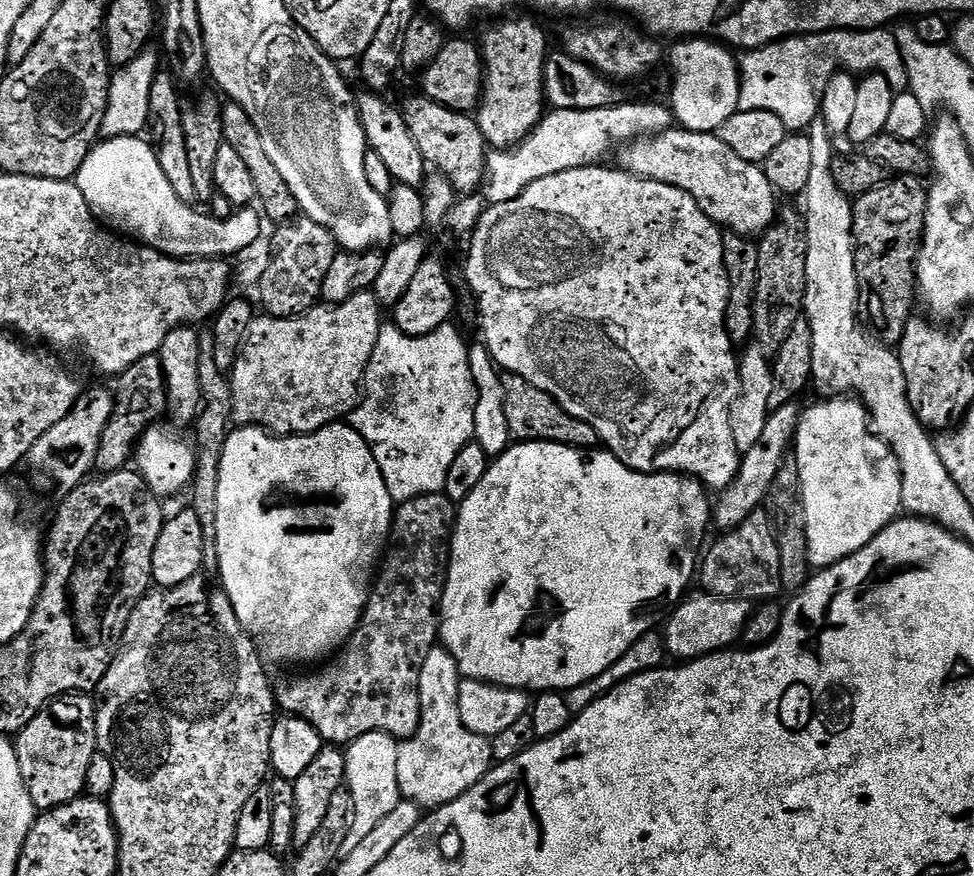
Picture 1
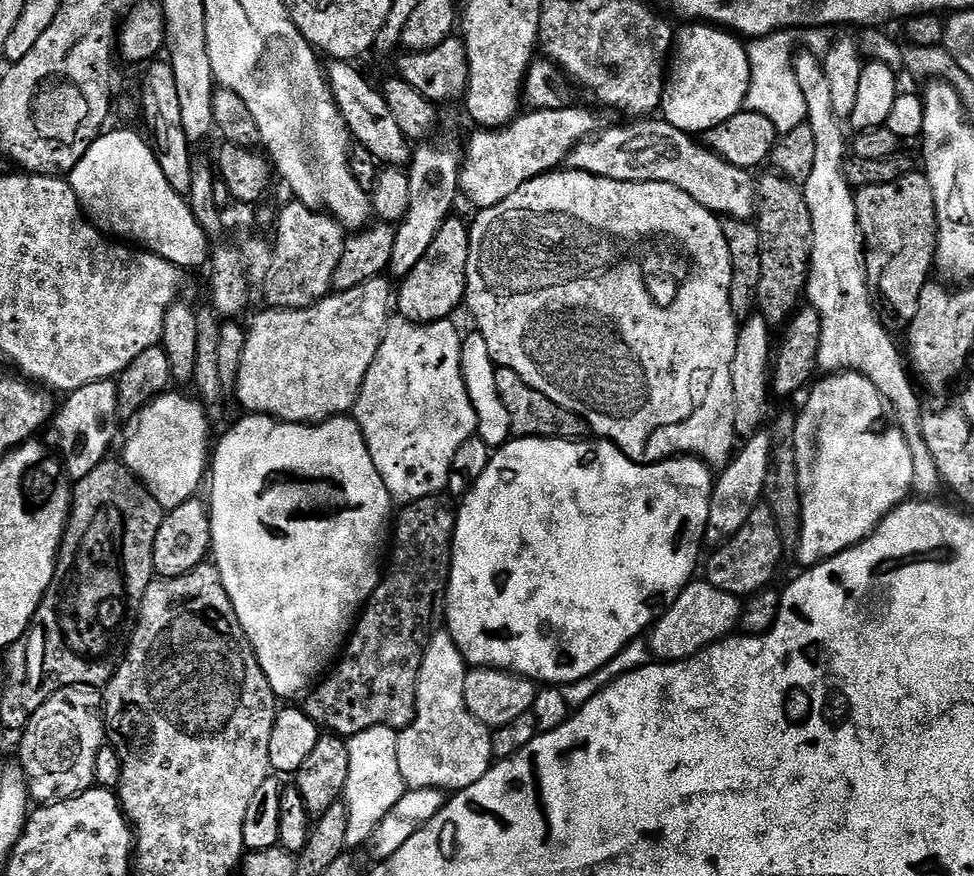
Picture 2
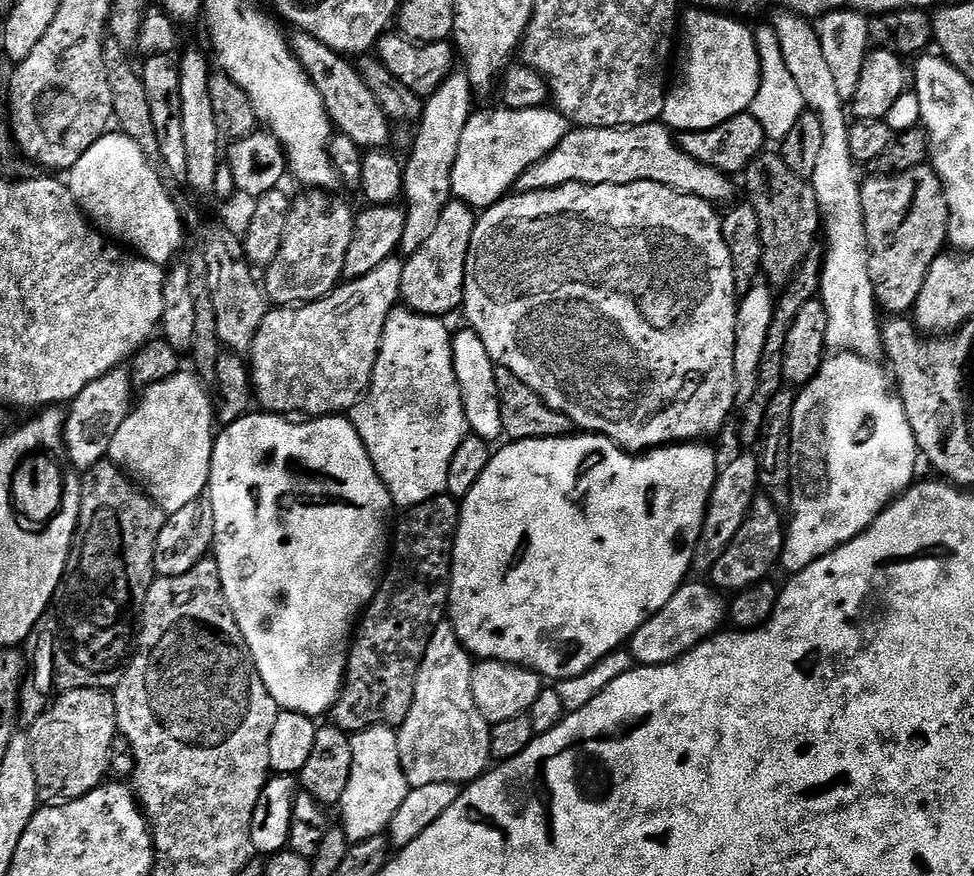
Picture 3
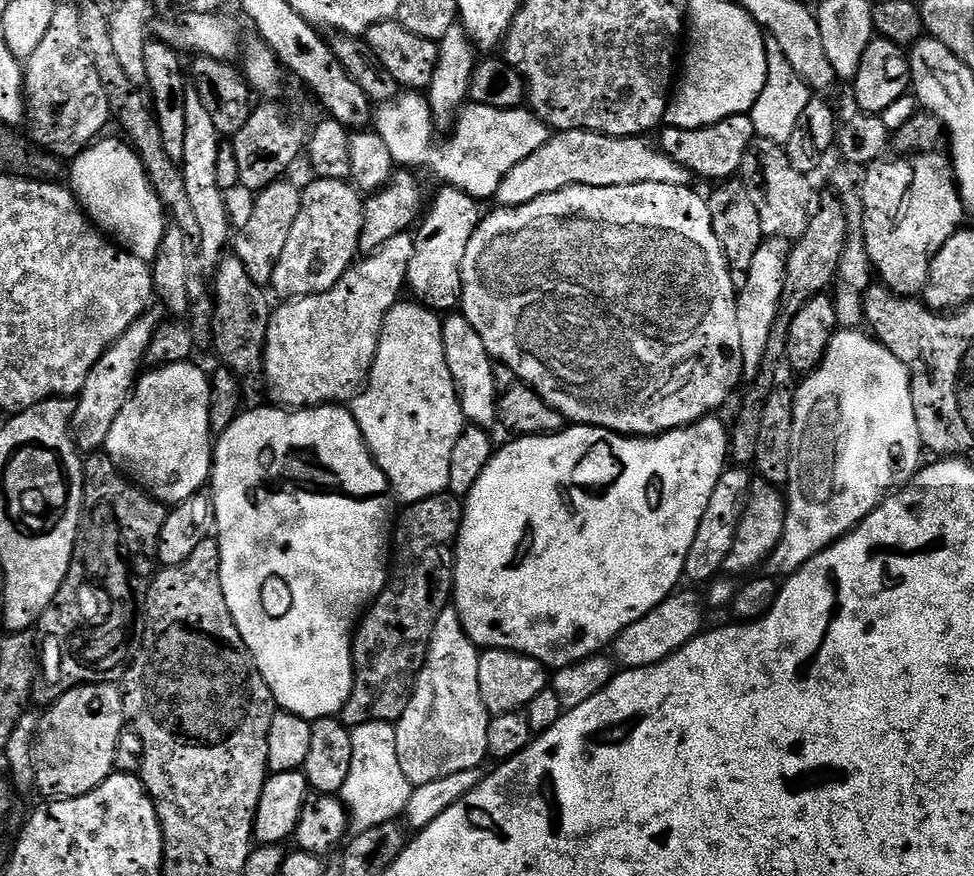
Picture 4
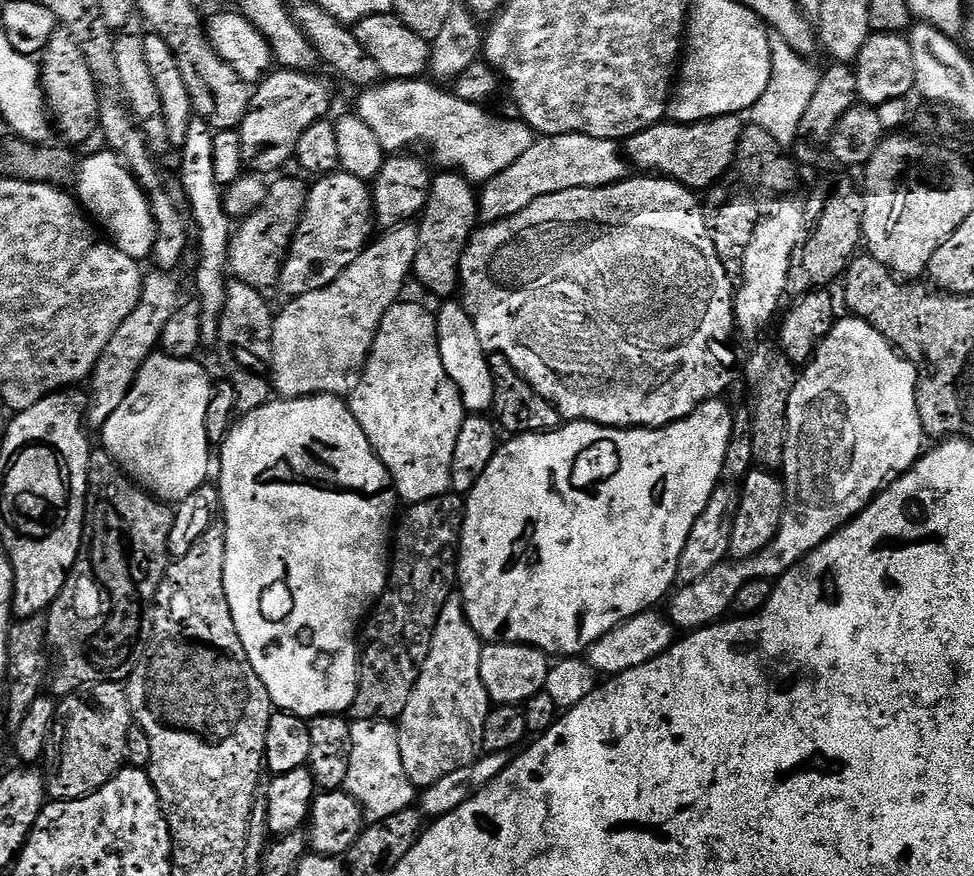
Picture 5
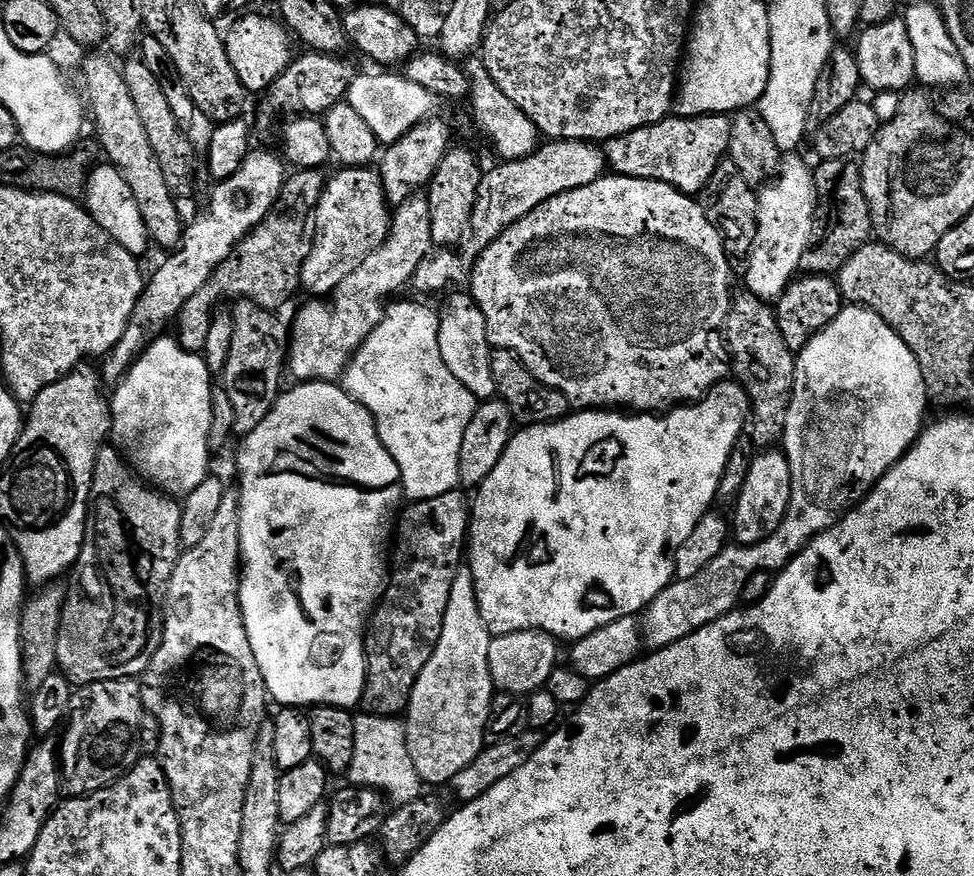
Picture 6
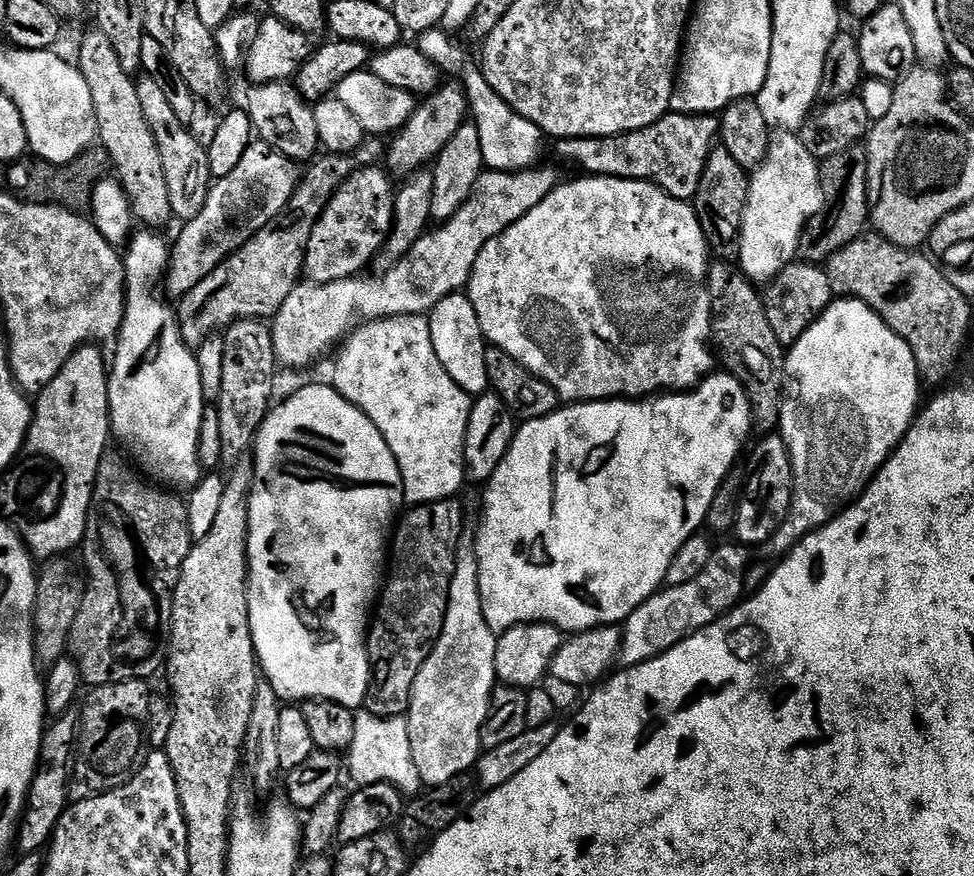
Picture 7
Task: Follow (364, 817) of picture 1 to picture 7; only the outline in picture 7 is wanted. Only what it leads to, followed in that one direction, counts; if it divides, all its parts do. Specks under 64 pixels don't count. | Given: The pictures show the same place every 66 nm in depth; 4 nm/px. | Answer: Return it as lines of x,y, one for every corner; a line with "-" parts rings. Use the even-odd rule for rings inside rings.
363,710
357,711
354,742
346,753
346,772
352,775
353,785
386,782
404,793
405,797
415,797
421,791
422,781
418,766
414,766
414,754
410,751
407,719
404,716
375,716

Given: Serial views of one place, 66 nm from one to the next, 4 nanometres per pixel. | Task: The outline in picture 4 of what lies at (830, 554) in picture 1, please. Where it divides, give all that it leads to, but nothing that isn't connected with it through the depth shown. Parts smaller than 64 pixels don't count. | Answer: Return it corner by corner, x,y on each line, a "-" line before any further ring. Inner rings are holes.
864,330
835,333
824,361
807,373
794,392
794,418
790,442
790,474
786,485
788,513
778,546
768,555
767,575
787,578
795,574
835,540
858,527
893,490
908,483
922,467
918,420
914,418
912,379
902,362

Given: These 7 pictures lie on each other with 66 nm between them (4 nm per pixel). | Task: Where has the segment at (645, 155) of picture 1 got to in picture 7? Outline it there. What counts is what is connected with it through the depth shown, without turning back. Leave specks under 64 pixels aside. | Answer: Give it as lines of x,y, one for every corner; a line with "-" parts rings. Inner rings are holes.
535,166
522,172
481,172
470,198
459,211
439,226
425,232
406,256
399,257
393,263
396,265
381,280
353,278
329,284
297,283
296,289
290,298
286,298
286,302
282,302
270,324
277,361
283,367
285,364
288,368
304,368
314,363
323,352
331,353
361,322
385,320
391,316
424,316
431,313
432,307
442,302
442,298
457,295
472,277
474,262
478,262
478,254
482,254
486,242
500,236
511,224
518,222
518,218
534,210
534,206
538,206
538,202
545,200
556,188
558,177
555,170
542,167

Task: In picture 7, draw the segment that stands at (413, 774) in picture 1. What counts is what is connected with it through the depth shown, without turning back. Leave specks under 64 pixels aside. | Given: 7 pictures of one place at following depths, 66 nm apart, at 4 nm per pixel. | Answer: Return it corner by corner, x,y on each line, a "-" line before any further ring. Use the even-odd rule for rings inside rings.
464,534
456,548
456,569
450,582
442,634
430,658
418,670
418,678
414,678
406,713
410,751
425,785
451,784
455,776
475,769
482,751
480,731
488,717
492,690
498,684
494,666
497,639
482,614
476,546
473,537

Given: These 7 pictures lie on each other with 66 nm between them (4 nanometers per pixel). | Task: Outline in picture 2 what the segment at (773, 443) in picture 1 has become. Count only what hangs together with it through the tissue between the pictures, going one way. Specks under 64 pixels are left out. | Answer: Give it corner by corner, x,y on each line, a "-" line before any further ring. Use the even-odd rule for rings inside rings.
759,430
747,437
744,449
733,455
728,461
727,468
723,469
715,477
712,485
712,497
710,498
710,518
706,522
705,541
709,545
719,546
724,544
750,518
750,514
755,510
757,504
764,498
764,487
766,486
766,470
770,468
770,454
772,453
772,437
767,431

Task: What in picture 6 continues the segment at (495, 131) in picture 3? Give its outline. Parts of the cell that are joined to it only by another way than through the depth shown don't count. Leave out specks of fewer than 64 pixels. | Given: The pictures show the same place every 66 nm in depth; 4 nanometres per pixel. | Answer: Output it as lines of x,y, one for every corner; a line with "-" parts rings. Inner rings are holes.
388,70
381,71
379,74
381,76
353,75
346,102
354,106
354,110
358,110
359,116
370,125
370,130
374,130
381,145
387,146
398,142
398,138
405,136
415,124
429,119
435,113
432,111
438,104
438,97
430,90
415,85
404,74
393,74

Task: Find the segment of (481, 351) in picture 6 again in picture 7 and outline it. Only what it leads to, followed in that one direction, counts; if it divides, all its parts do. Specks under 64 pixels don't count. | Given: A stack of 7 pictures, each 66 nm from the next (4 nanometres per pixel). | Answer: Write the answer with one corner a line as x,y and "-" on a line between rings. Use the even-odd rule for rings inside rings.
466,294
442,298
442,302
438,302
432,307
427,321
430,326
430,338
434,342
434,354
438,354
438,362
442,362
442,366
446,366
446,374
450,374
450,378
454,378
454,382
458,382
458,386
462,386
462,390
469,396
475,398
485,395
490,388
486,370
486,341
482,326
478,322
478,314
474,310
470,298

